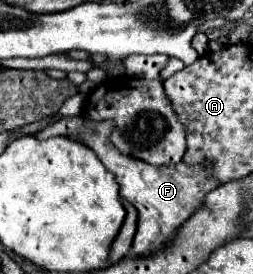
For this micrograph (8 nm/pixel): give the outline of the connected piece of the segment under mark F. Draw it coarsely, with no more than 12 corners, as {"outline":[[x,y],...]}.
{"outline":[[59,119],[139,213],[131,253],[151,253],[219,187],[207,165],[155,167],[111,143],[113,121]]}

